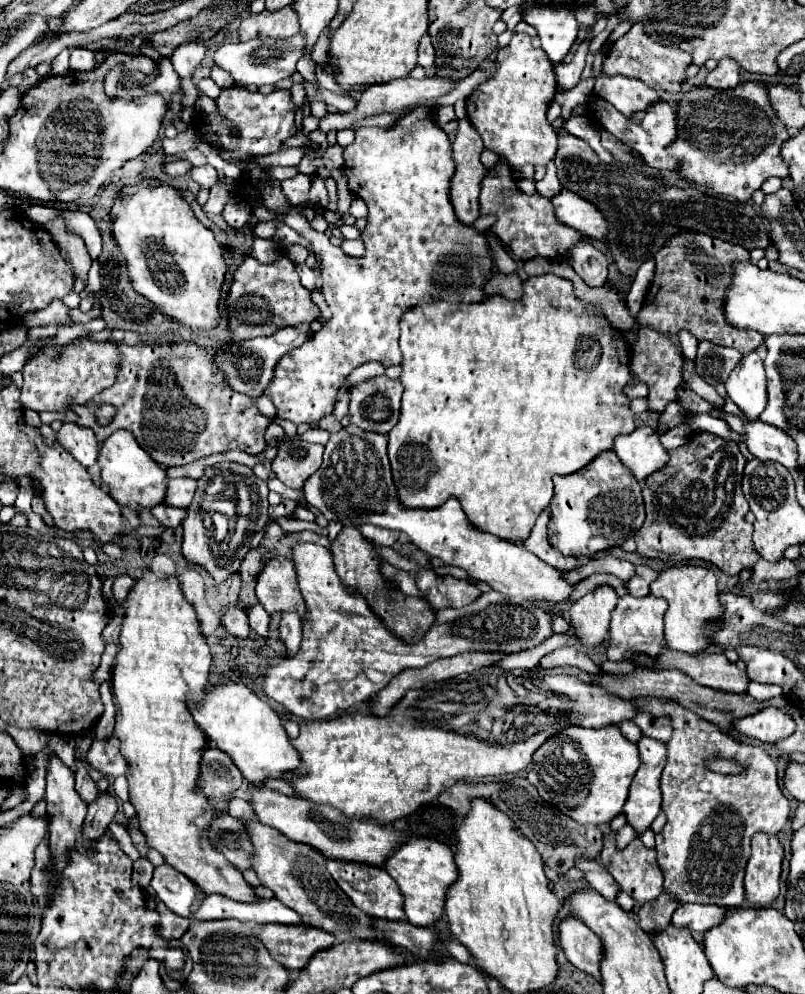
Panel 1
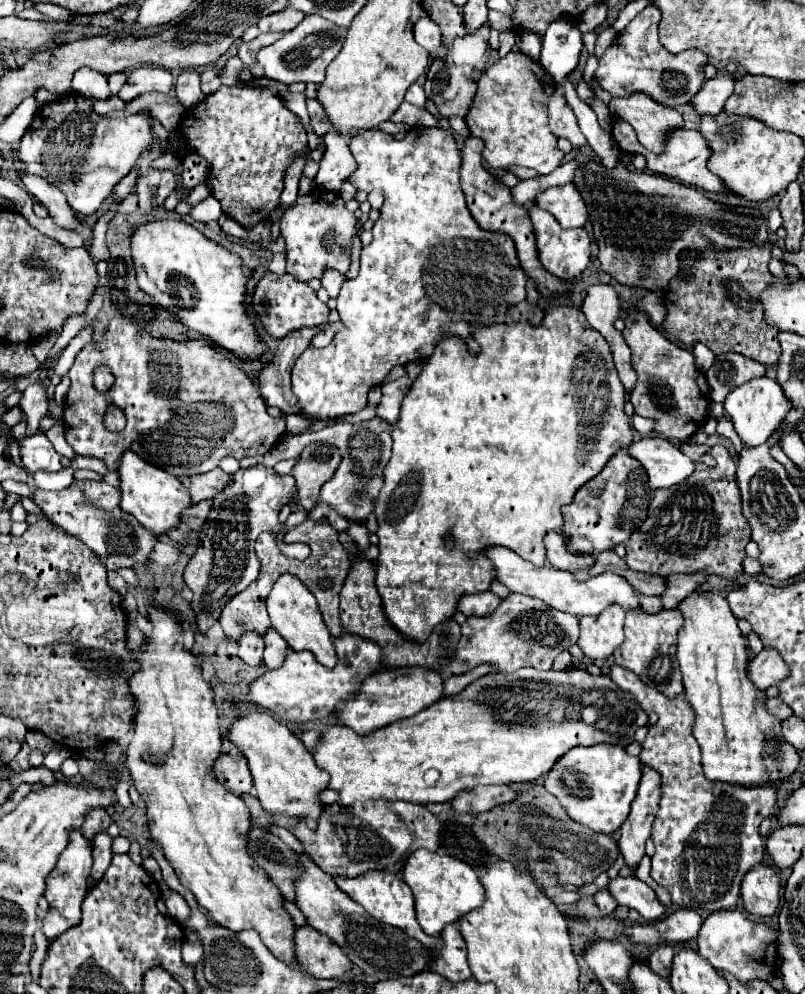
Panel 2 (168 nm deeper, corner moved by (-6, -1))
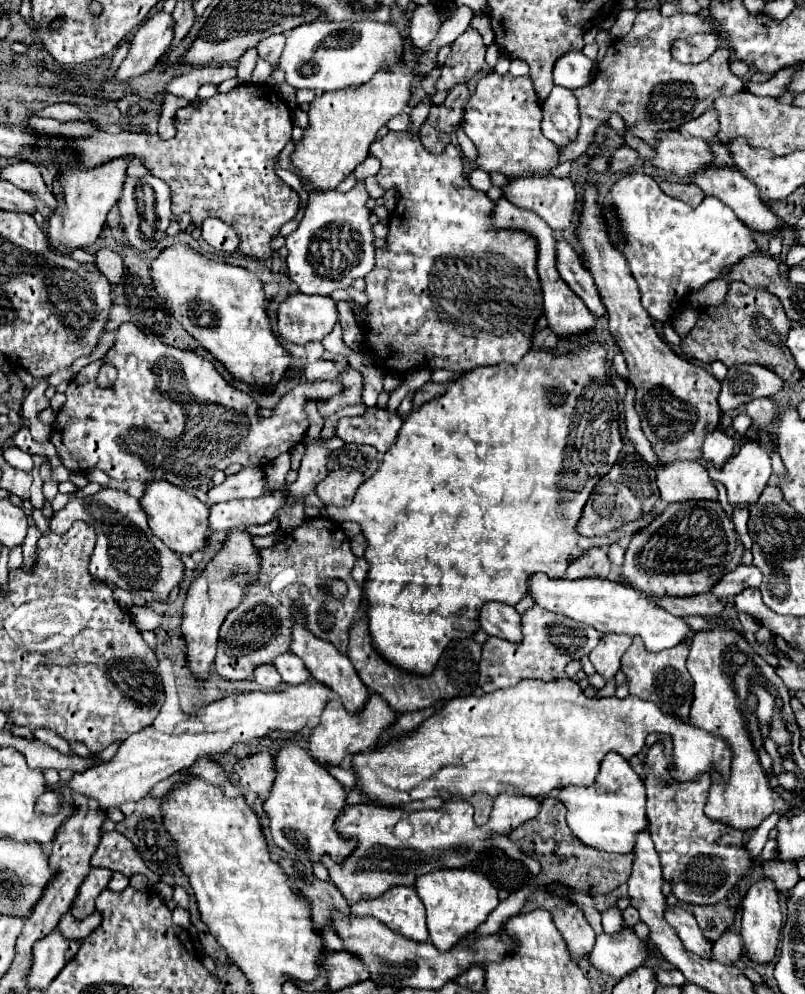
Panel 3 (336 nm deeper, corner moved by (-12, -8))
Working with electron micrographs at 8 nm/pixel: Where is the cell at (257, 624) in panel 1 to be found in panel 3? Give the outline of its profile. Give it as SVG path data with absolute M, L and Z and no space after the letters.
M281 654L281 656L277 656L275 658L275 668L281 674L283 682L291 684L291 686L303 684L303 682L307 682L311 678L311 674L305 668L303 660L299 660L295 654Z

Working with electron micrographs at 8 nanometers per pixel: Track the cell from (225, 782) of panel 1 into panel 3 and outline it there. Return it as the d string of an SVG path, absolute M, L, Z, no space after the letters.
M265 750L239 760L235 764L235 774L243 788L253 790L259 796L267 796L275 780L275 752Z

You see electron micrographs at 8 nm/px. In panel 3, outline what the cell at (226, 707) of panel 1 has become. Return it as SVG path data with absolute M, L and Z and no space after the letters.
M285 744L277 750L275 766L277 778L269 798L263 804L263 810L271 820L273 842L305 864L321 862L325 854L329 854L333 862L343 864L357 848L355 838L343 838L333 828L337 816L345 808L347 790L295 744Z

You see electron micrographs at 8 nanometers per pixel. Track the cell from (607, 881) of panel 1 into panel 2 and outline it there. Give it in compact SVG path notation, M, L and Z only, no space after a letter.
M615 877L609 881L607 891L619 905L637 909L643 919L657 919L665 913L665 907L659 903L655 891L637 877Z

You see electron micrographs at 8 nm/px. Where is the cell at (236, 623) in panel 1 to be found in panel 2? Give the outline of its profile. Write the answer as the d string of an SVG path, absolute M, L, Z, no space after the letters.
M249 631L249 633L243 633L237 643L239 643L237 655L245 663L249 663L249 665L261 663L261 659L263 659L263 637L261 635L257 635L255 631Z

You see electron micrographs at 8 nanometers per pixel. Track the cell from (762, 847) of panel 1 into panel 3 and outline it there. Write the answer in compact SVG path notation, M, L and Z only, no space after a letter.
M765 878L749 888L741 904L741 916L743 916L743 926L741 926L743 954L755 964L769 964L775 958L783 924L779 891L772 880Z

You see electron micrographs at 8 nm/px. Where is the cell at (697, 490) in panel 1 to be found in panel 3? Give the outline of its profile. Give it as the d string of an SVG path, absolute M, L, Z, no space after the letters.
M719 502L669 504L659 520L647 524L643 532L635 532L625 552L621 576L627 586L647 596L697 596L711 592L719 576L735 570L743 550L745 546Z

